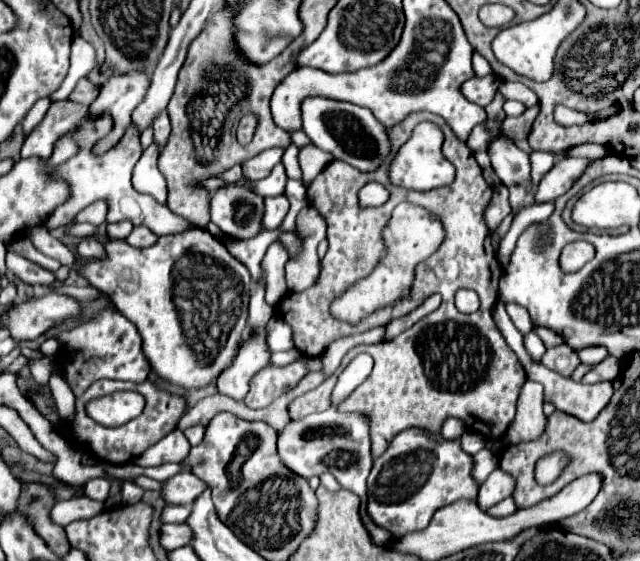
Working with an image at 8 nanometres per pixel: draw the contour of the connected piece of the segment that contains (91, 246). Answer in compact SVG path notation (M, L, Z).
M84 238L84 240L78 244L76 250L78 250L78 256L80 256L80 258L84 258L84 254L94 254L96 260L100 260L100 258L106 256L104 246L102 246L96 238Z

